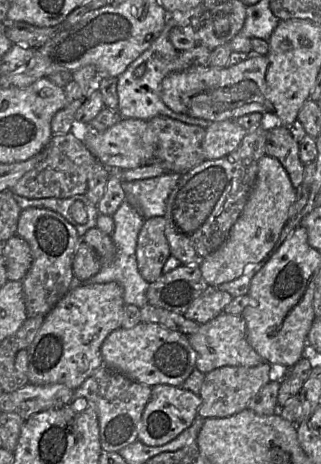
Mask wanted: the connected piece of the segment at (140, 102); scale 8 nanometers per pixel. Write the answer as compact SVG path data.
M170 19L156 38L156 40L127 69L117 77L118 112L124 118L141 119L148 121L156 116L166 116L189 125L197 125L206 129L211 123L208 120L199 119L176 113L169 109L161 98L162 81L171 72L179 72L189 69L188 65L179 59L179 51L169 40L170 30L176 26L176 20Z

